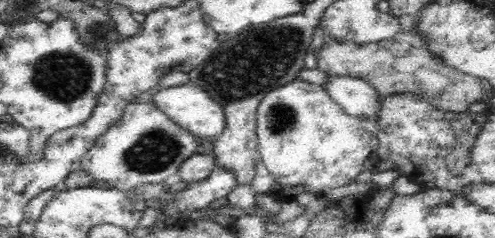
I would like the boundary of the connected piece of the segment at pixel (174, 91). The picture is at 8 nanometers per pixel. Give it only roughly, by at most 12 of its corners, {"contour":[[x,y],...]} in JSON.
{"contour":[[193,83],[166,87],[154,102],[198,137],[225,128],[223,105]]}

